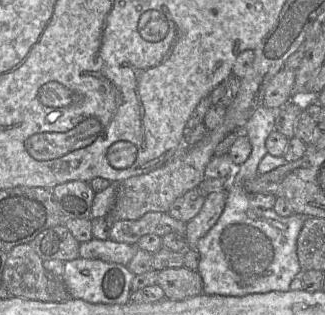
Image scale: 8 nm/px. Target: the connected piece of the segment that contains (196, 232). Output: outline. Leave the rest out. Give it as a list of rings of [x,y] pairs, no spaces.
[[[225,190],[206,195],[200,211],[186,223],[186,241],[190,248],[194,248],[198,240],[215,225],[224,210],[226,198]]]

